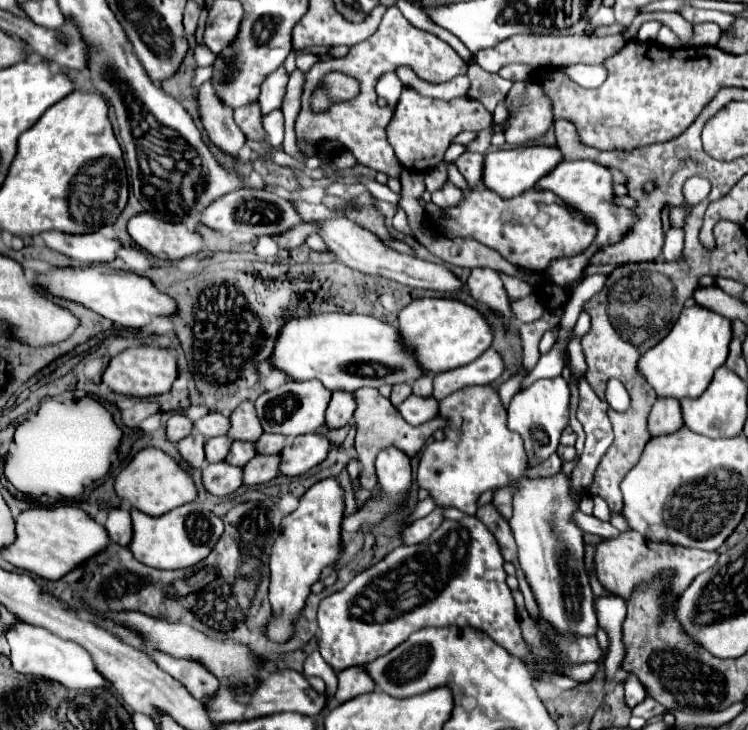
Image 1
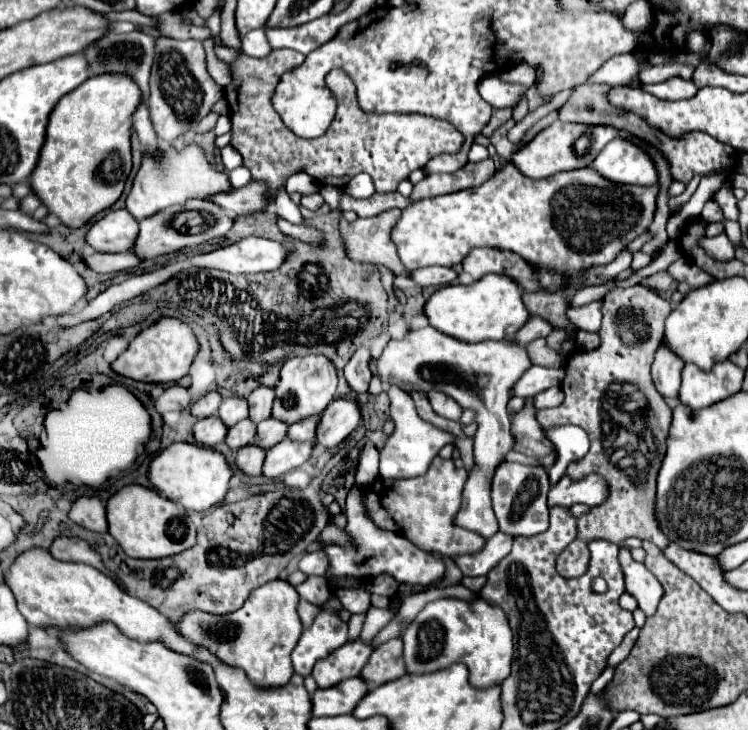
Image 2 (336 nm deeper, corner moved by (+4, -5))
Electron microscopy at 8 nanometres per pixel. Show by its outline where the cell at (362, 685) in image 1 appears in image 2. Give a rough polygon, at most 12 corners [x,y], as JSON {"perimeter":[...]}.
{"perimeter":[[402,640],[374,650],[360,678],[370,688],[404,674]]}

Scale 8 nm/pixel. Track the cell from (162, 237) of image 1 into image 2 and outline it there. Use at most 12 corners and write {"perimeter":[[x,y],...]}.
{"perimeter":[[110,210],[86,234],[98,252],[128,252],[138,222]]}

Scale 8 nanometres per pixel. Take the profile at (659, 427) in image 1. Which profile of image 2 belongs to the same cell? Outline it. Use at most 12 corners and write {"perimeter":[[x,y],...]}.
{"perimeter":[[666,346],[652,364],[652,380],[664,398],[678,398],[684,364]]}

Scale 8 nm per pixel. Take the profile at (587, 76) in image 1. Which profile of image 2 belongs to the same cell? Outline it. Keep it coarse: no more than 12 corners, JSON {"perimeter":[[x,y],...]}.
{"perimeter":[[672,76],[660,84],[640,84],[646,92],[666,98],[690,98],[698,88],[692,80]]}

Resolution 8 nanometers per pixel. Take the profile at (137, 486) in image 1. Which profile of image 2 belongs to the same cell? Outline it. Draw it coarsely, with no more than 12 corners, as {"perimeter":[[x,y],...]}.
{"perimeter":[[196,444],[154,456],[148,480],[204,512],[228,492],[224,456]]}

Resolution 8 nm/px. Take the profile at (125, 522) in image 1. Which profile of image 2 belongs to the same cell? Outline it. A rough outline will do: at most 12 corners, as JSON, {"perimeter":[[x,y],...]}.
{"perimeter":[[98,496],[72,504],[70,520],[92,532],[108,532],[106,504]]}

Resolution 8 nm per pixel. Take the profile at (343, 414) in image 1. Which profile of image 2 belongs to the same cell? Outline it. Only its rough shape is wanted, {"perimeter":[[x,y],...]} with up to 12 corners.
{"perimeter":[[366,348],[356,350],[344,366],[346,384],[364,394],[370,382]]}

